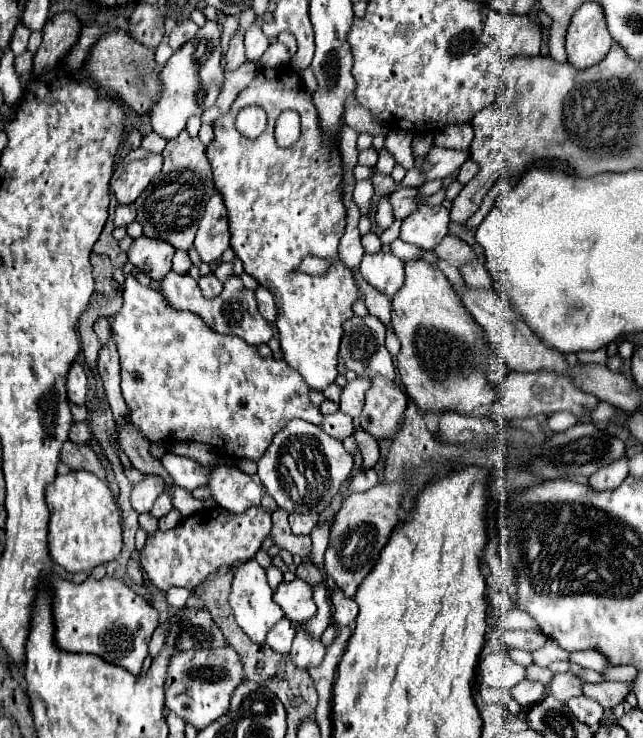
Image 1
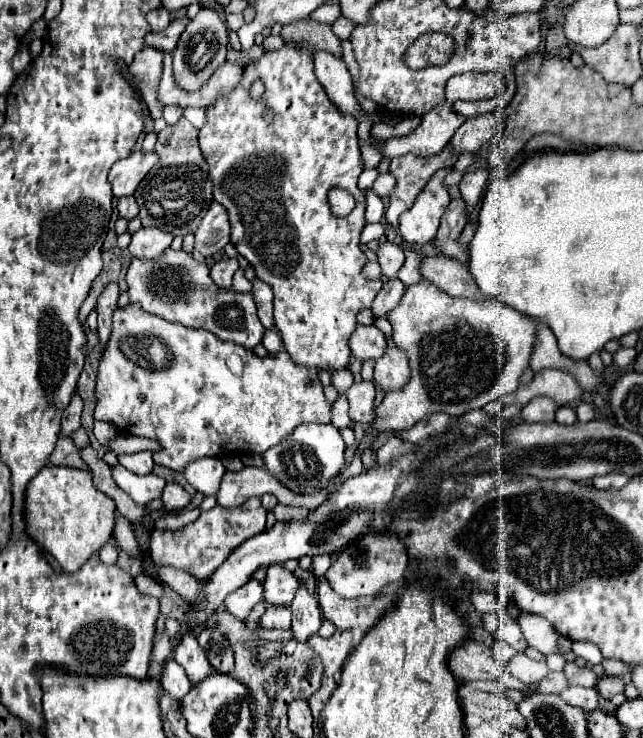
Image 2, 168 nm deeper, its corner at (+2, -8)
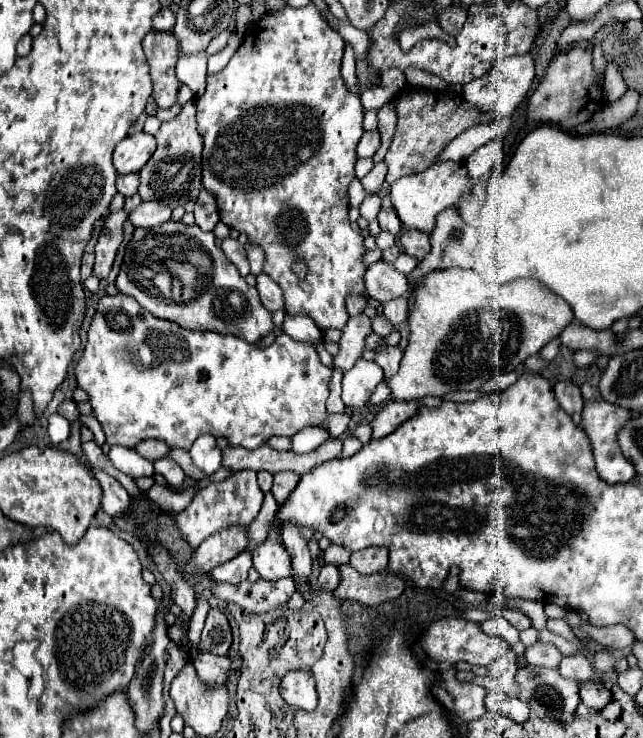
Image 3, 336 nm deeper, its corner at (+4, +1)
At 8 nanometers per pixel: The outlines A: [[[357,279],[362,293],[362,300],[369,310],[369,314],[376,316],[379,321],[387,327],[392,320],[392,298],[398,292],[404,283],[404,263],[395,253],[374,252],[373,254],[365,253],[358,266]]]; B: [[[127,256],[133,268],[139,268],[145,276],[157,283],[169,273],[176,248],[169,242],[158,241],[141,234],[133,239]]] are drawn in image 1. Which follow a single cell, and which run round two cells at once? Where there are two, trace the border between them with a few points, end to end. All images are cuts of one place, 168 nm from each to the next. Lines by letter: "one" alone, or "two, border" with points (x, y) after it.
A: two, border (358, 276), (361, 276), (391, 299)
B: one

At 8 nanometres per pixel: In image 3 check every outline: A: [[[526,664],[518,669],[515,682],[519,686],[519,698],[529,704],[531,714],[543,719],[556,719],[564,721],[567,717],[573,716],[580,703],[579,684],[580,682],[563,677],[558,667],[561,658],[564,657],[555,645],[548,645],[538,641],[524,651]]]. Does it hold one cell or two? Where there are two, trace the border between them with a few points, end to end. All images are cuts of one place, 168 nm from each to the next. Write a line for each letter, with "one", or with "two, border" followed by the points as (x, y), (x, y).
A: two, border (526, 664), (549, 665), (557, 668)

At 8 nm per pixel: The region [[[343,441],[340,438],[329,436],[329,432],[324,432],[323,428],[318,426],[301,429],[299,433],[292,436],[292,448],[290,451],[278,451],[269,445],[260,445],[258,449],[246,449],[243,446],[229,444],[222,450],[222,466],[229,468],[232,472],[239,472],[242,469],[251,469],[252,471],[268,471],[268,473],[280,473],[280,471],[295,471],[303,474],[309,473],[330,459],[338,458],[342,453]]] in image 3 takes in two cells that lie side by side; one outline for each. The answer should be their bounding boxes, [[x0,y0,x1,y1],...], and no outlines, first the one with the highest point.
[[290,426,330,453],[222,437,343,474]]

